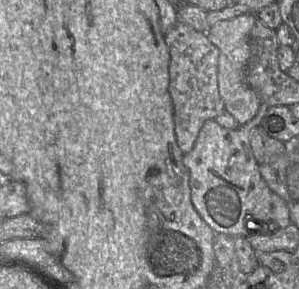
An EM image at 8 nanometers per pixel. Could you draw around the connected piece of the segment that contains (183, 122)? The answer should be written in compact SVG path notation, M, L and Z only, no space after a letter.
M179 22L165 35L165 42L170 54L168 89L173 104L174 132L184 155L193 149L204 122L214 120L225 111L217 79L219 50L205 32Z

